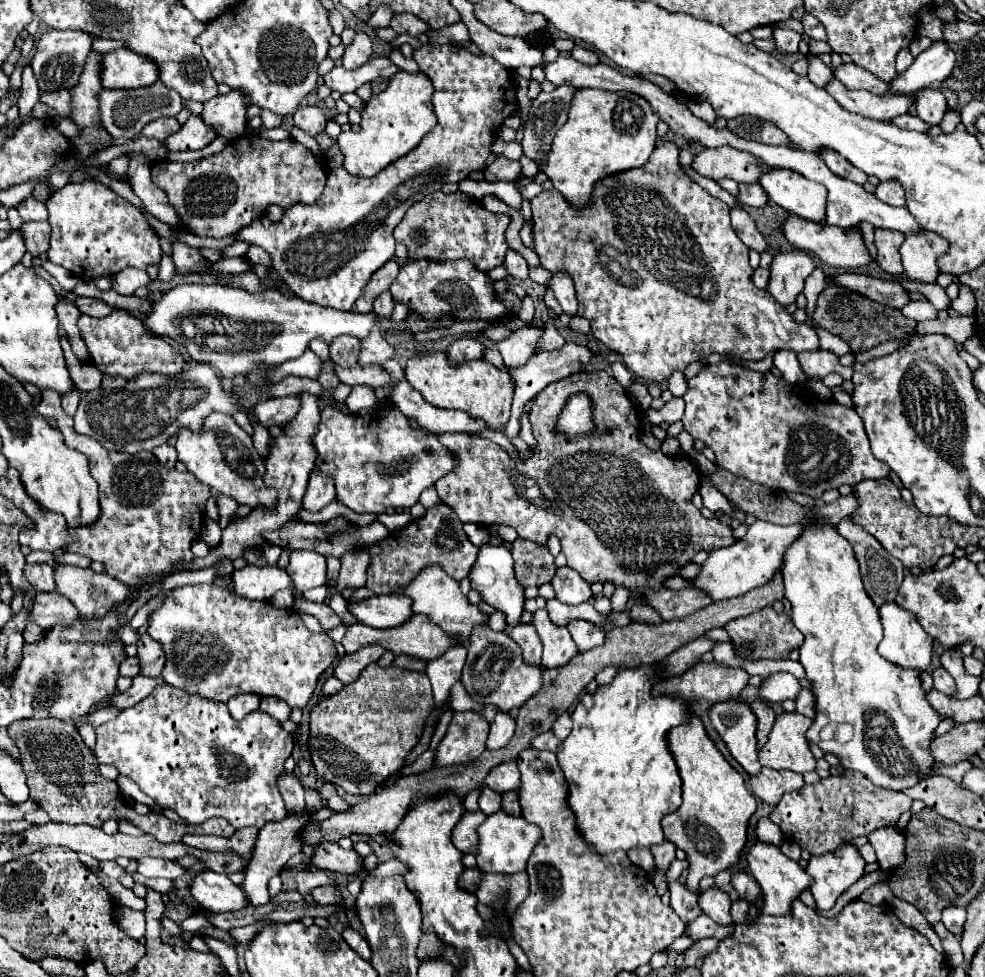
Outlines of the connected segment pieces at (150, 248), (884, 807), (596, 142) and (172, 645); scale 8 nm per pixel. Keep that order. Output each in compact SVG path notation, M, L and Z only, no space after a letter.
M86 179L82 183L68 183L46 201L46 207L52 227L48 259L80 279L112 277L124 267L146 269L162 257L160 237L148 225L146 217L100 181Z
M844 771L842 775L830 775L822 781L818 781L816 785L804 785L800 791L784 793L780 803L770 813L770 821L780 827L786 841L796 843L798 847L816 855L816 853L832 851L832 849L836 849L836 845L842 845L844 841L852 841L860 835L870 835L876 829L894 827L898 817L910 809L910 803L912 803L912 799L900 791L894 791L888 787L878 787L858 771Z
M578 89L572 97L568 121L566 125L556 133L552 141L552 153L542 167L542 171L548 175L548 179L554 183L554 187L576 207L584 207L590 199L592 187L598 179L620 173L624 169L640 167L648 161L648 157L654 151L656 143L656 125L660 123L660 117L652 111L648 101L636 93L628 91L602 91L602 89Z
M212 583L174 589L164 605L150 615L148 633L160 641L166 651L166 665L162 671L166 683L222 703L240 693L256 693L260 697L280 697L290 707L304 707L316 689L318 677L336 659L336 647L328 633L308 631L294 609L276 609L270 601L252 601Z

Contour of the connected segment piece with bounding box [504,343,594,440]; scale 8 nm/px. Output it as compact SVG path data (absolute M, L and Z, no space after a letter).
M566 343L562 349L542 351L542 353L538 353L538 355L532 355L530 361L528 361L526 365L518 367L518 369L508 369L510 375L512 375L514 381L516 381L516 391L514 391L511 416L504 428L506 437L513 440L518 436L521 413L523 413L526 403L528 403L530 399L534 399L534 395L538 395L546 385L550 385L550 383L554 383L554 381L560 381L560 379L564 379L564 377L580 371L582 365L586 365L592 357L594 357L594 351L592 351L592 349L588 349L588 347L584 347L584 345L576 345L576 343Z

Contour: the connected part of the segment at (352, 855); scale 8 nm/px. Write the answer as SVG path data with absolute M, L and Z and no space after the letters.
M338 843L316 845L312 865L324 871L352 875L362 869L362 857L356 851L346 851Z

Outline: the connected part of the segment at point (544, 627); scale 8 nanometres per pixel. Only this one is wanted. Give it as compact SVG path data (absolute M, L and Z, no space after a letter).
M546 609L534 611L532 625L534 625L534 629L536 629L536 633L538 633L538 637L542 639L542 645L544 645L542 665L546 669L556 667L556 665L564 665L572 659L572 653L578 653L576 643L572 641L568 629L554 625L550 621Z

